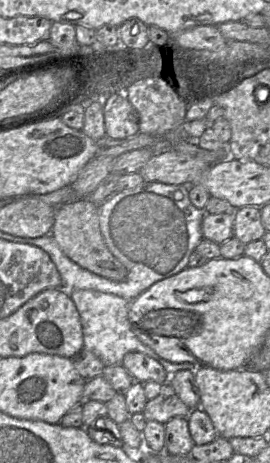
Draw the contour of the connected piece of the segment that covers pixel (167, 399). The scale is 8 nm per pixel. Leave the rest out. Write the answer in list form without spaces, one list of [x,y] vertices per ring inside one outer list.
[[[163,384],[159,395],[148,400],[143,410],[147,421],[158,421],[164,425],[174,417],[188,417],[191,409],[184,404],[171,384]]]

